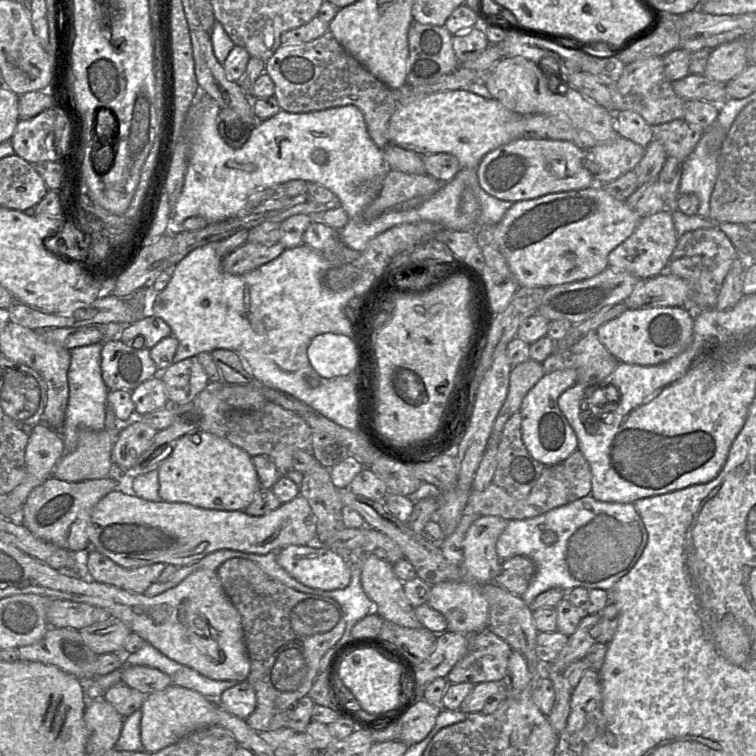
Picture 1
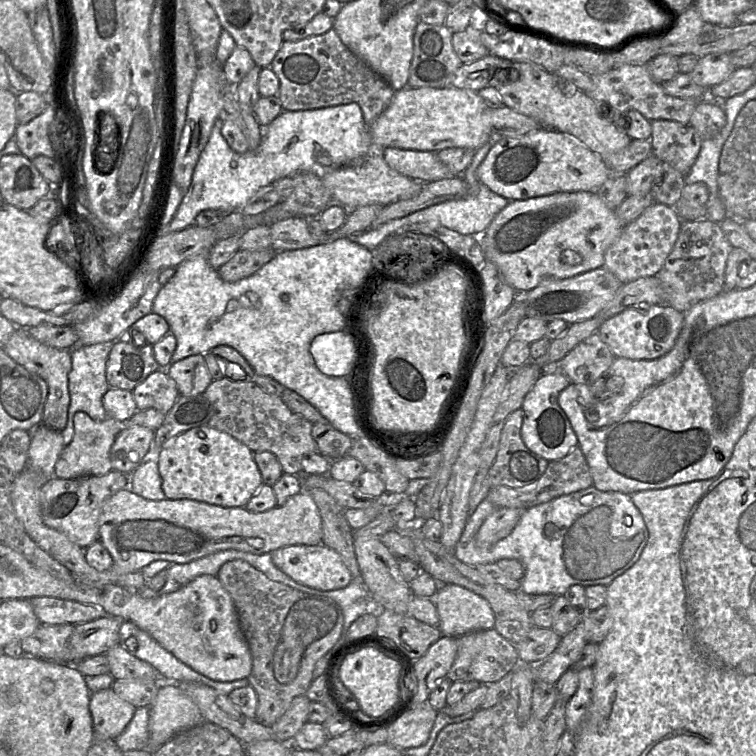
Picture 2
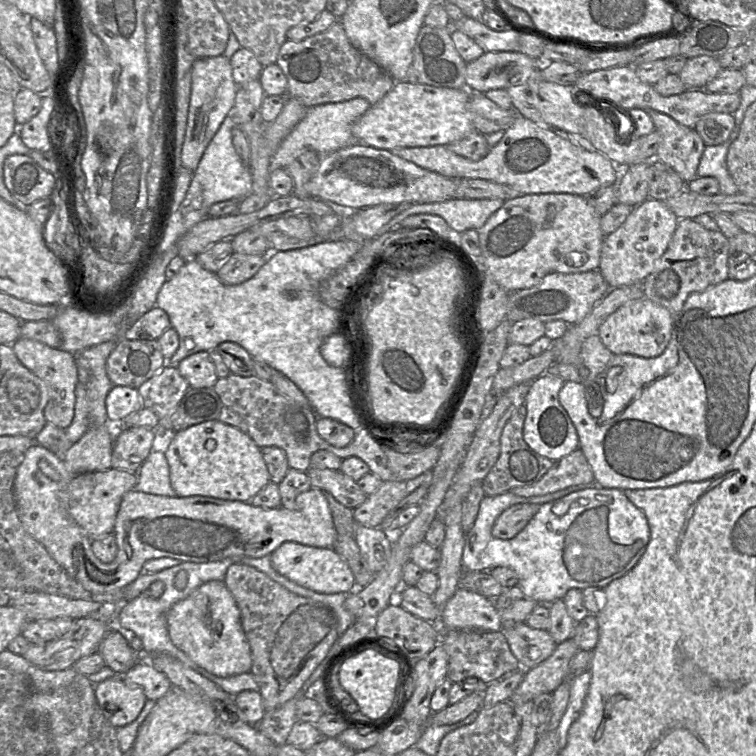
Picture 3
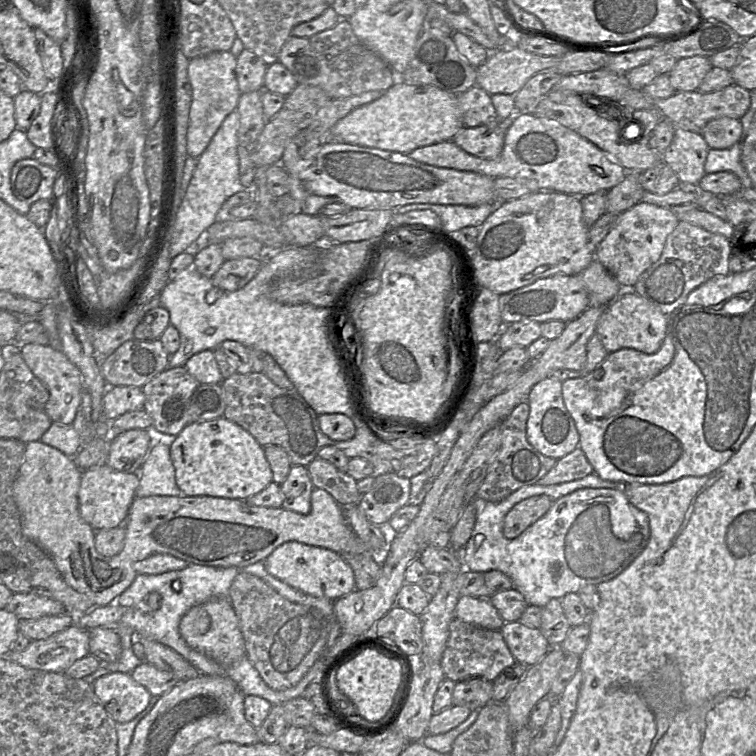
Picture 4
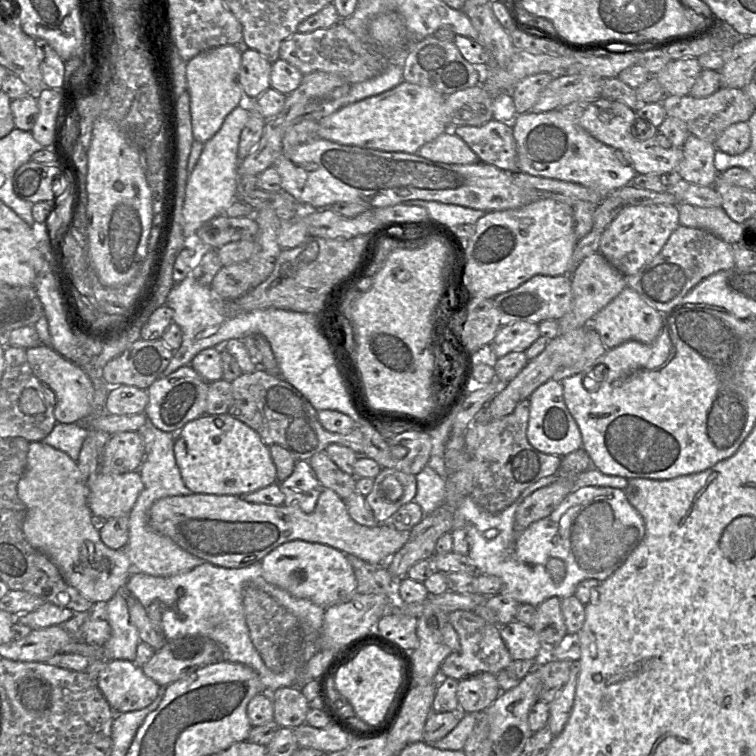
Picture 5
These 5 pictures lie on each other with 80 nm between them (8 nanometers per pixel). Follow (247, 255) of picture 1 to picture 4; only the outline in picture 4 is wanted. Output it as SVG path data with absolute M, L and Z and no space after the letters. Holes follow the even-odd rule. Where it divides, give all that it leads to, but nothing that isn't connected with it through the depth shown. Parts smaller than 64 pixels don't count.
M243 257L225 260L211 278L214 287L223 291L236 291L243 288L262 266L259 257Z

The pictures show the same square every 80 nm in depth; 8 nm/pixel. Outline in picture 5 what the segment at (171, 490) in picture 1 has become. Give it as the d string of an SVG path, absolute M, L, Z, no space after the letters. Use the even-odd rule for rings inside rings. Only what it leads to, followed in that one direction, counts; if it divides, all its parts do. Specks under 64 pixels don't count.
M228 413L204 414L186 423L173 450L183 482L194 494L242 496L277 482L269 446L255 430Z

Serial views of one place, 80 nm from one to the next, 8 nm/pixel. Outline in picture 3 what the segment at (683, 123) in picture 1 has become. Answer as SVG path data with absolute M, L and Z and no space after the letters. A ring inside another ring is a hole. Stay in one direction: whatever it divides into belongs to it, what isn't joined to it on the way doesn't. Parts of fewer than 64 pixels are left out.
M644 109L652 118L661 143L655 159L669 165L685 183L697 177L697 169L705 144L695 129L679 124L670 116Z

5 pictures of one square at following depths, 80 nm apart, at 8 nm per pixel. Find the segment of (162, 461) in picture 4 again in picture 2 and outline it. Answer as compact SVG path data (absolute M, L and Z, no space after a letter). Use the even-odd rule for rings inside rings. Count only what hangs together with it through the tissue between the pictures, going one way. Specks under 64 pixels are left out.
M147 458L129 475L130 491L148 500L166 499L156 458Z

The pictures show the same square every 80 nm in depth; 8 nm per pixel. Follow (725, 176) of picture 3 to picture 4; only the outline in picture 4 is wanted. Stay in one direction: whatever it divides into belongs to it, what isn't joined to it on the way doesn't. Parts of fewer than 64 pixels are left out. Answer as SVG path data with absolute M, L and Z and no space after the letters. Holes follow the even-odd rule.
M741 142L728 149L710 148L704 165L706 174L732 172L740 179L743 188L753 188L751 179L741 163L741 152Z

